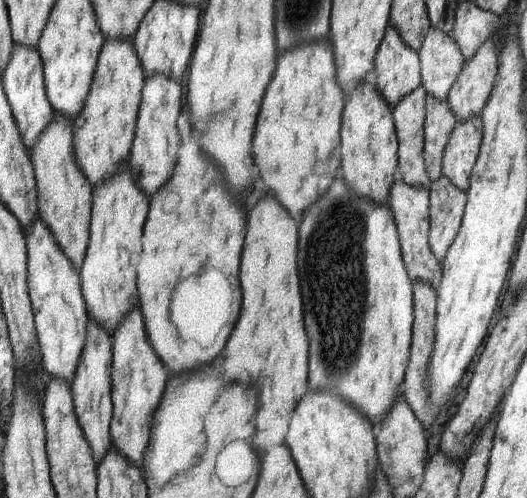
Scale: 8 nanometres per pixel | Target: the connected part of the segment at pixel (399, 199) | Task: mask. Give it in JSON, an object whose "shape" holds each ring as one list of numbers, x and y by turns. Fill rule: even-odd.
{"shape":[[396,166,386,204,395,220,401,261,409,280,425,280,427,284,431,284,431,288,436,290,441,278,441,270,440,264,433,258,428,248,428,194,428,186,405,184,401,180,399,166]]}

